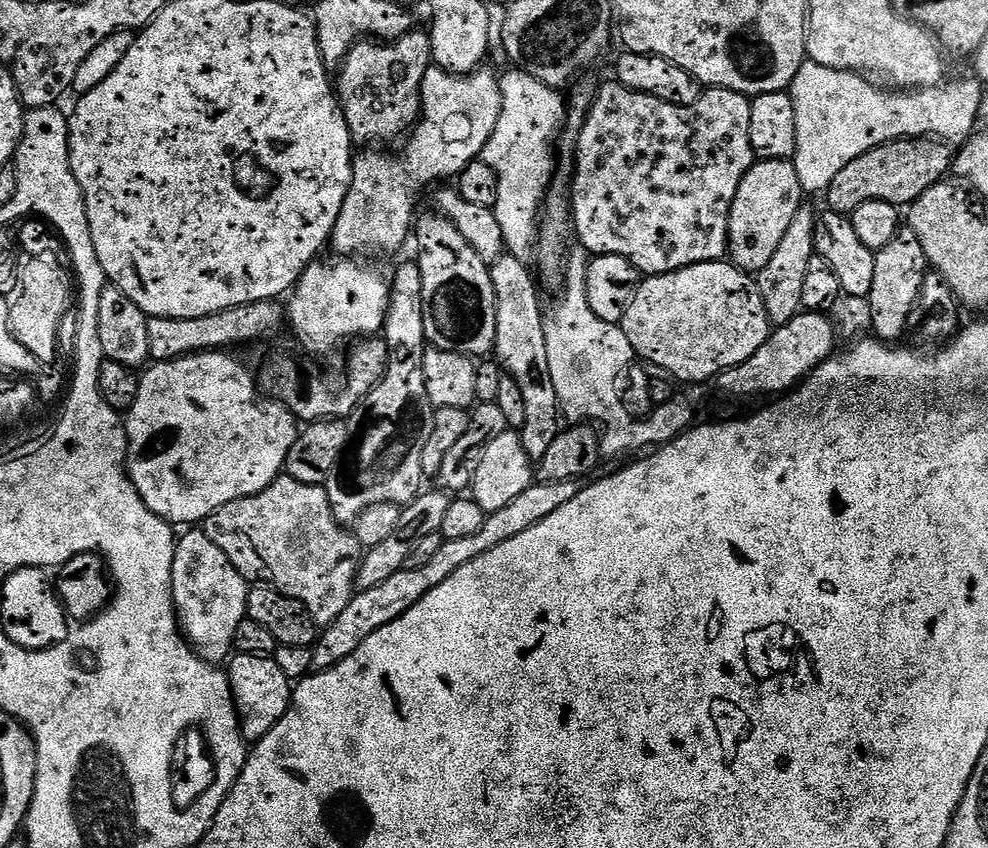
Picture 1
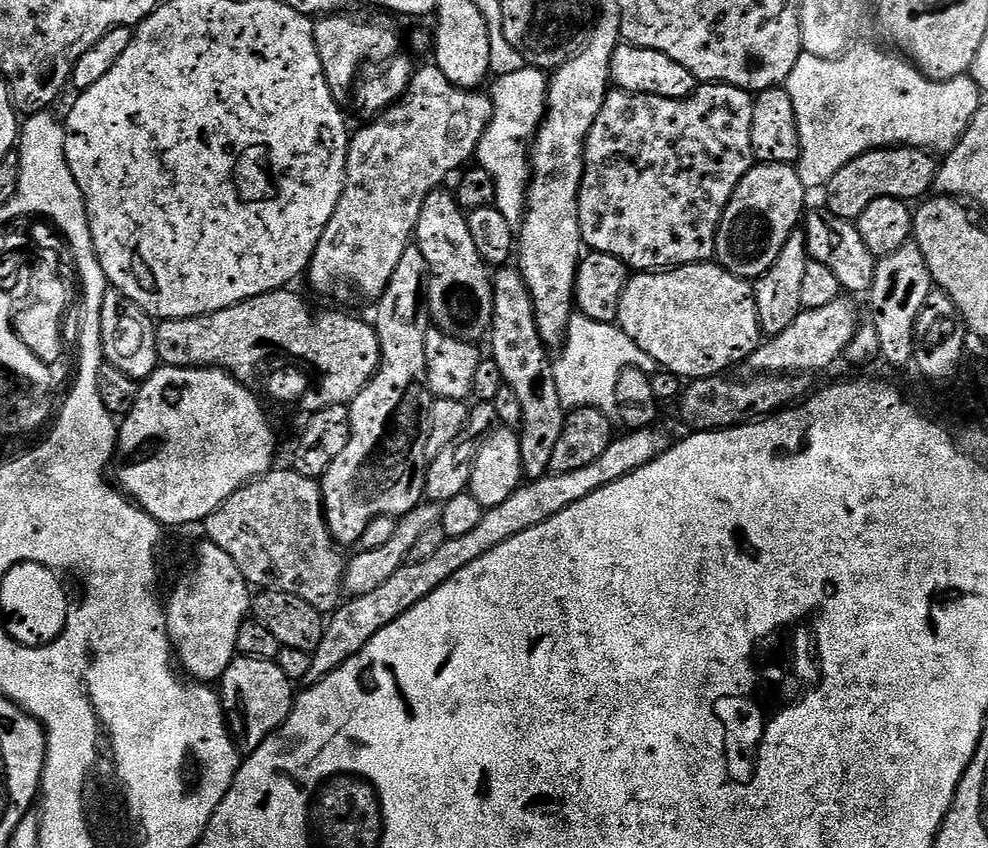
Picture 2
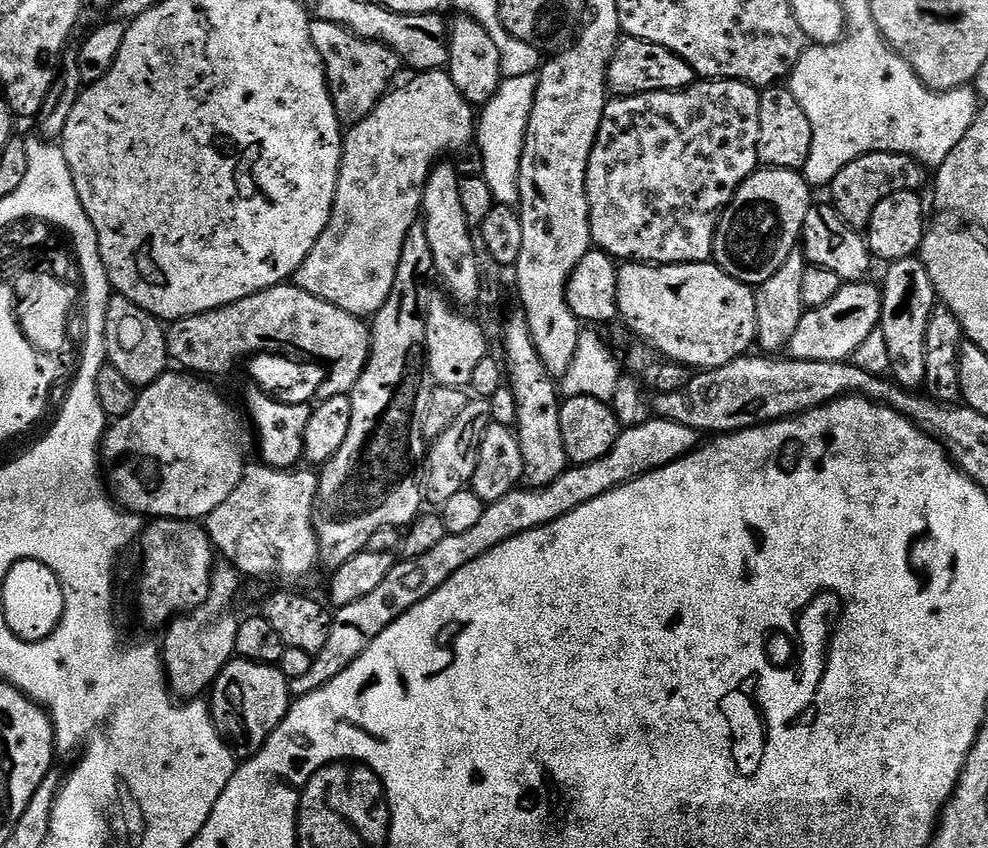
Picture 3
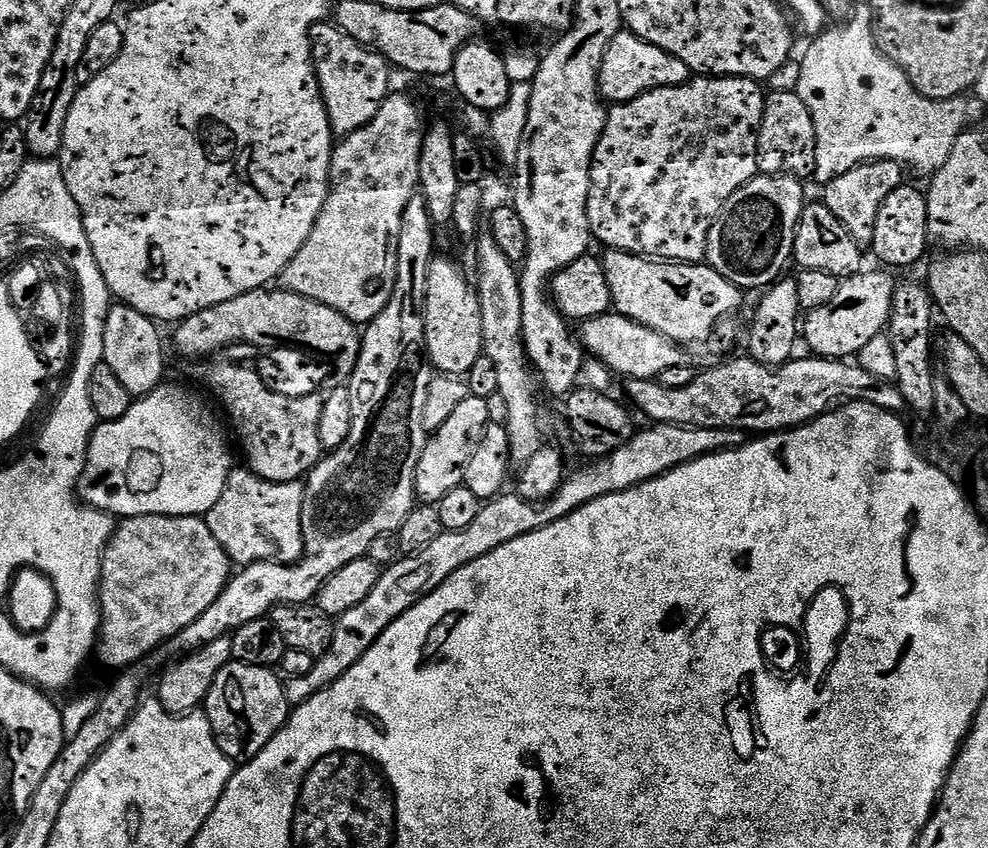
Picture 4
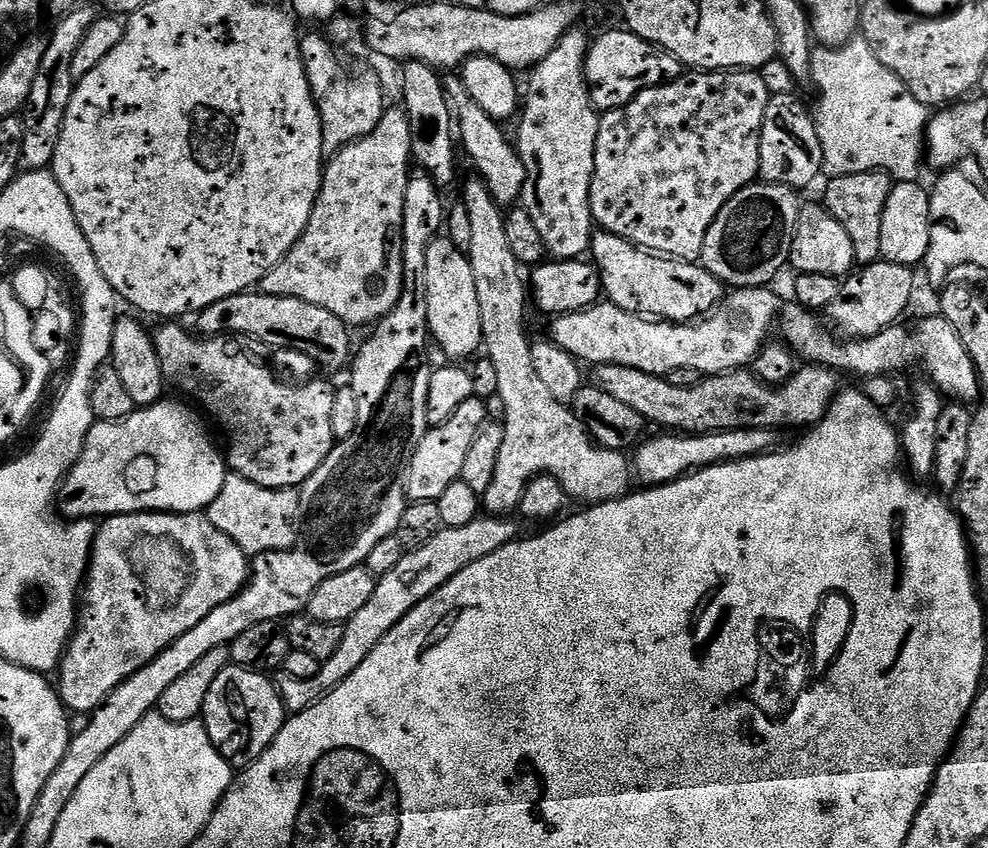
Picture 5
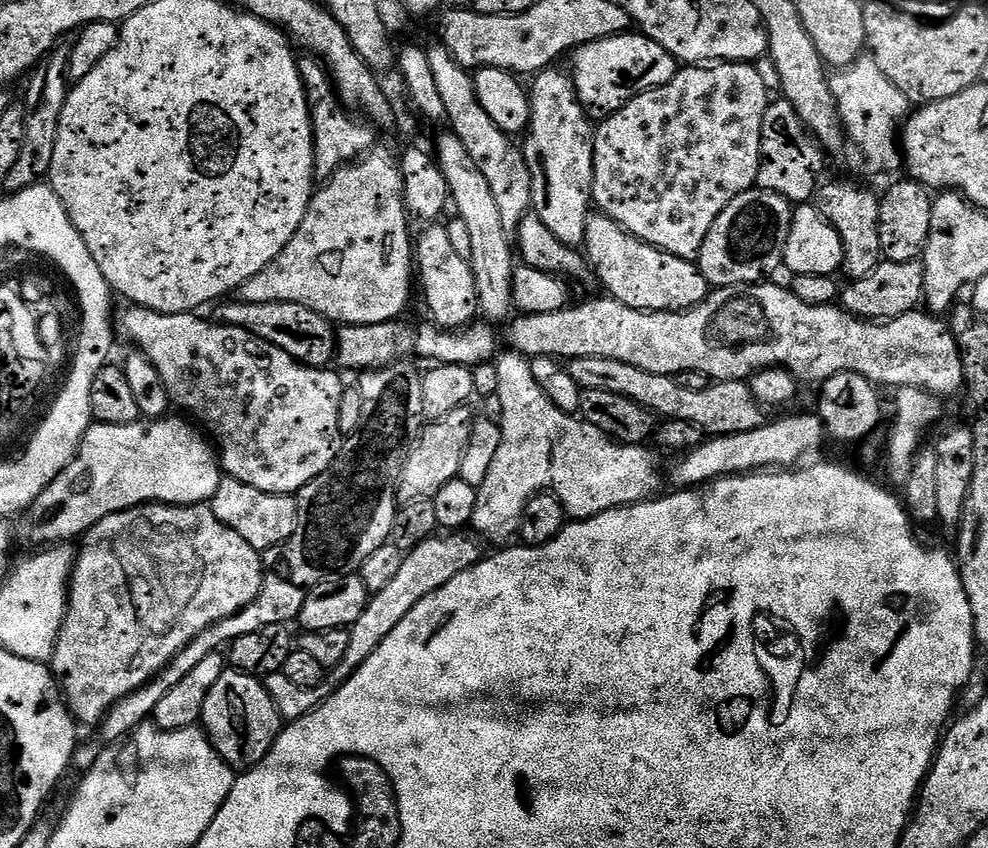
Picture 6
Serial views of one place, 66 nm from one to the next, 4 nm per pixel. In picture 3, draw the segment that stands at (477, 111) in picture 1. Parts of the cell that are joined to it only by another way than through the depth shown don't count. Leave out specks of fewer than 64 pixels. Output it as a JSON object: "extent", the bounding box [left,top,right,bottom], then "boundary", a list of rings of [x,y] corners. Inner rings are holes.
{"extent":[294,71,477,318],"boundary":[[[447,71],[417,72],[411,78],[413,80],[406,81],[401,88],[393,87],[385,92],[383,98],[377,102],[374,110],[365,120],[351,125],[344,132],[344,153],[340,159],[338,186],[334,194],[330,222],[326,222],[326,230],[322,230],[318,242],[314,242],[314,250],[310,250],[310,254],[306,254],[306,262],[302,262],[302,266],[296,271],[294,277],[295,284],[302,290],[306,290],[306,294],[314,294],[314,298],[322,298],[322,302],[330,302],[330,306],[338,306],[338,310],[346,310],[346,314],[354,314],[361,318],[375,316],[378,310],[382,310],[382,306],[386,306],[386,298],[390,298],[390,290],[394,290],[394,274],[398,274],[398,258],[402,258],[402,246],[406,242],[408,231],[417,227],[418,217],[421,215],[420,203],[424,197],[424,187],[428,175],[441,158],[447,157],[444,155],[448,151],[456,152],[459,148],[466,147],[467,144],[469,147],[476,134],[477,109],[469,104],[466,98],[462,98],[458,86],[454,86]]]}

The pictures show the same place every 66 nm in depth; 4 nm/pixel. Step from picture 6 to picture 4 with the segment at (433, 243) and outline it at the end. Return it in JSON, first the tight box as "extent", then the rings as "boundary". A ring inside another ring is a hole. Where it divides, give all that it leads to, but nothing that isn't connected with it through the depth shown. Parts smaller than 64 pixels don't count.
{"extent":[424,254,484,377],"boundary":[[[441,254],[433,255],[430,274],[426,278],[426,310],[424,311],[424,346],[435,371],[445,376],[467,377],[467,372],[484,356],[482,338],[482,306],[473,281]]]}

